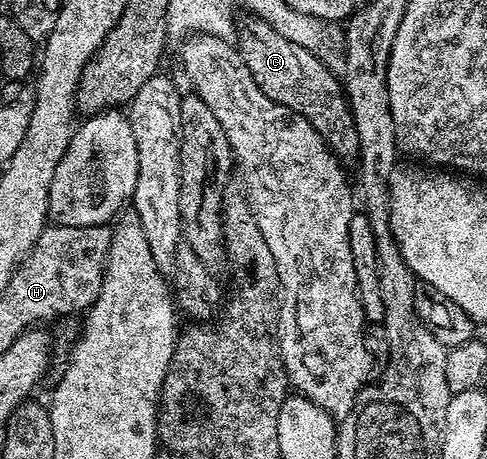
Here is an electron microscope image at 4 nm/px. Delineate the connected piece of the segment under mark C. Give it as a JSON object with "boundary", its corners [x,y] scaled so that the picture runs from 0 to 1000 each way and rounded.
{"boundary":[[[524,35],[499,39],[505,41],[499,48],[495,41],[485,57],[485,107],[495,118],[509,157],[517,157],[517,174],[526,174],[526,183],[534,183],[534,200],[542,200],[542,209],[567,218],[567,227],[589,231],[606,253],[632,261],[632,270],[641,270],[641,279],[649,279],[653,294],[665,303],[671,318],[686,329],[696,346],[725,346],[735,333],[731,270],[698,170],[678,157],[667,133],[653,126],[645,113],[583,85],[575,72],[567,70],[565,61],[554,59],[538,39]]]}

